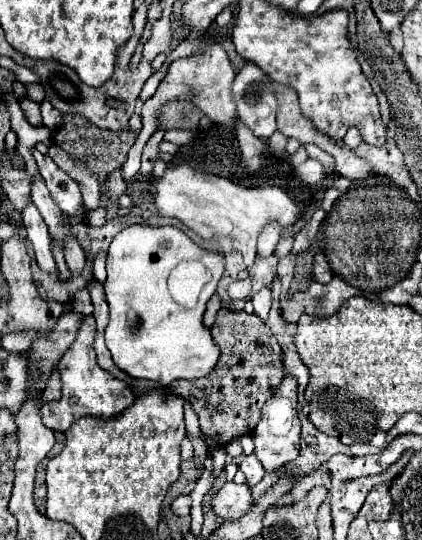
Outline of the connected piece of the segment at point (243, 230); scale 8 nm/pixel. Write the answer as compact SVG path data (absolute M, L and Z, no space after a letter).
M167 164L163 176L153 176L155 182L155 208L159 216L169 216L181 220L187 228L191 228L201 238L227 236L235 250L239 250L245 258L245 264L251 268L255 264L257 252L257 236L261 226L269 220L277 220L281 228L291 226L299 210L295 202L289 198L285 190L279 186L259 186L259 188L243 188L233 184L231 180L215 174L197 172L195 168L181 164Z

